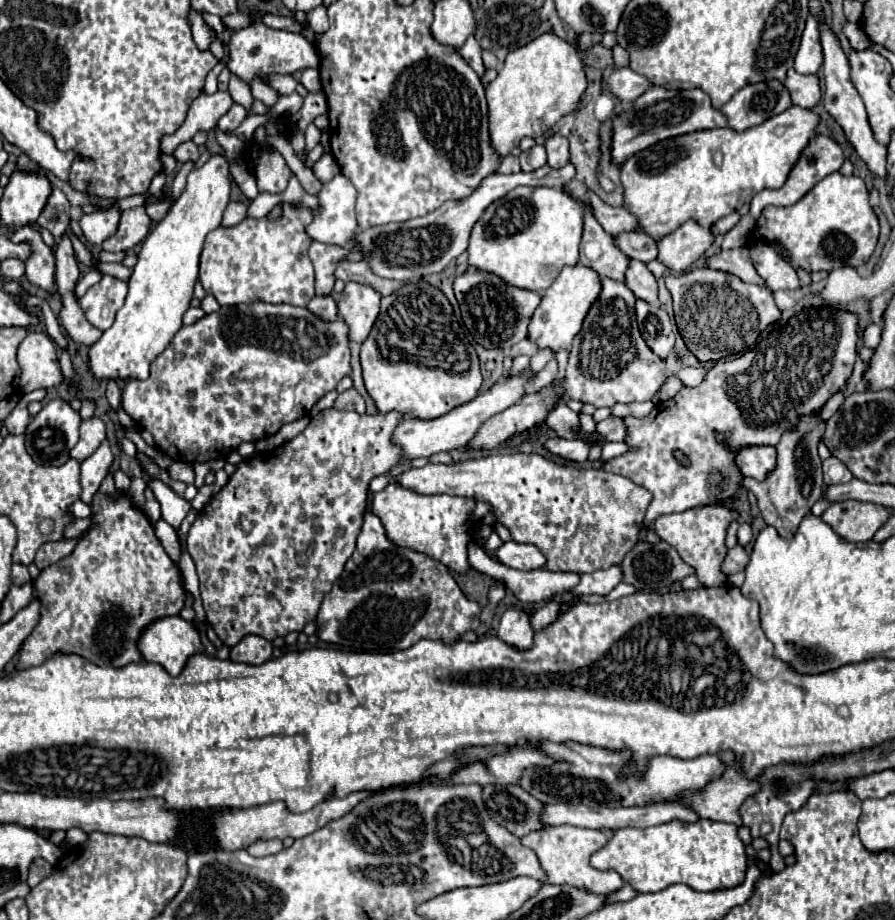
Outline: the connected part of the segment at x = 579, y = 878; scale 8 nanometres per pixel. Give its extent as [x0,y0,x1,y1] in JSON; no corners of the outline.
[522,825,624,895]

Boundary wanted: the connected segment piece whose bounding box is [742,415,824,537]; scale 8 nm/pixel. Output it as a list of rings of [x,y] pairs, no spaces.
[[[820,415],[802,417],[800,425],[792,429],[792,433],[784,433],[776,451],[778,451],[778,465],[768,475],[766,481],[752,481],[743,477],[742,487],[750,489],[758,499],[758,509],[766,525],[774,527],[780,537],[792,537],[800,525],[800,521],[810,513],[812,505],[822,497],[824,481],[822,481],[822,461],[818,457],[818,441],[822,439],[824,423]]]

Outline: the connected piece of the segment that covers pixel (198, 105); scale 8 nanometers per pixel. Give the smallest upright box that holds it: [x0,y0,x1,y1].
[160,91,232,155]

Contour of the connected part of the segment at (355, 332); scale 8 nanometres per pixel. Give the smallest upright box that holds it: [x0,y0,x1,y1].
[338,283,382,343]

